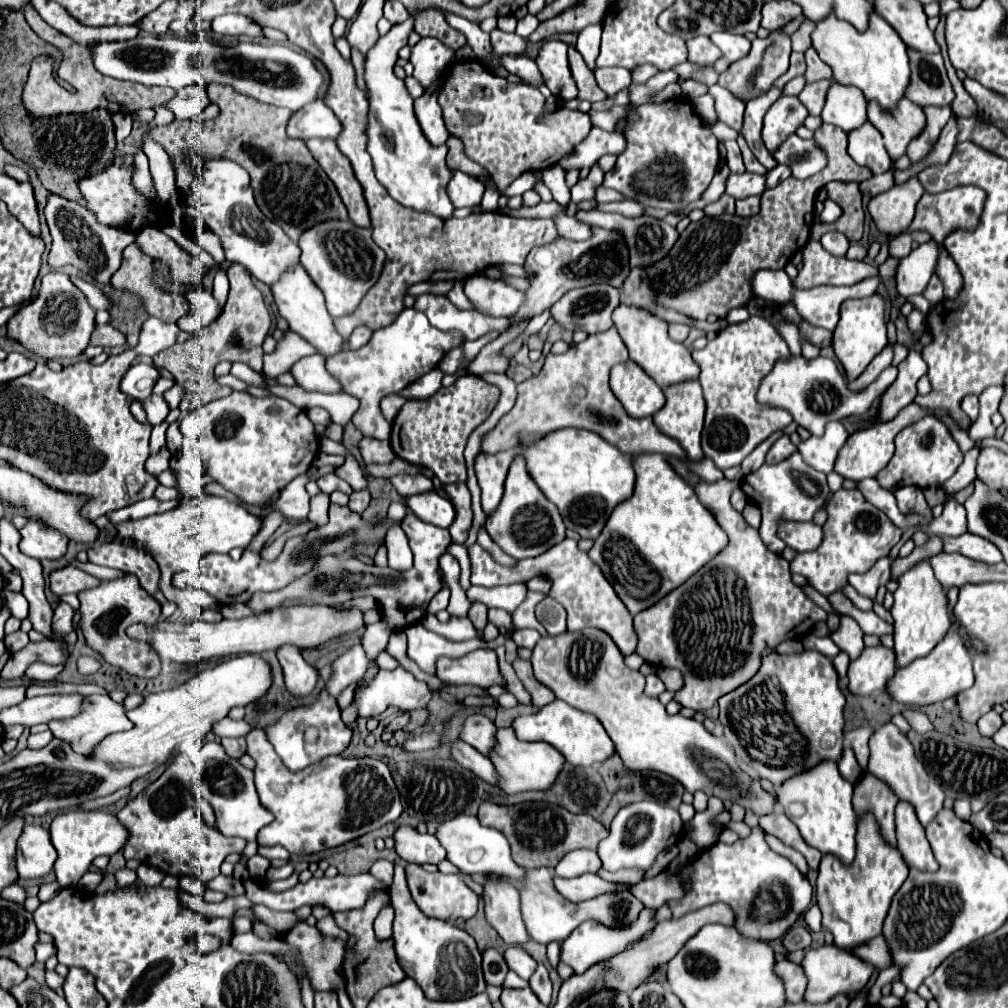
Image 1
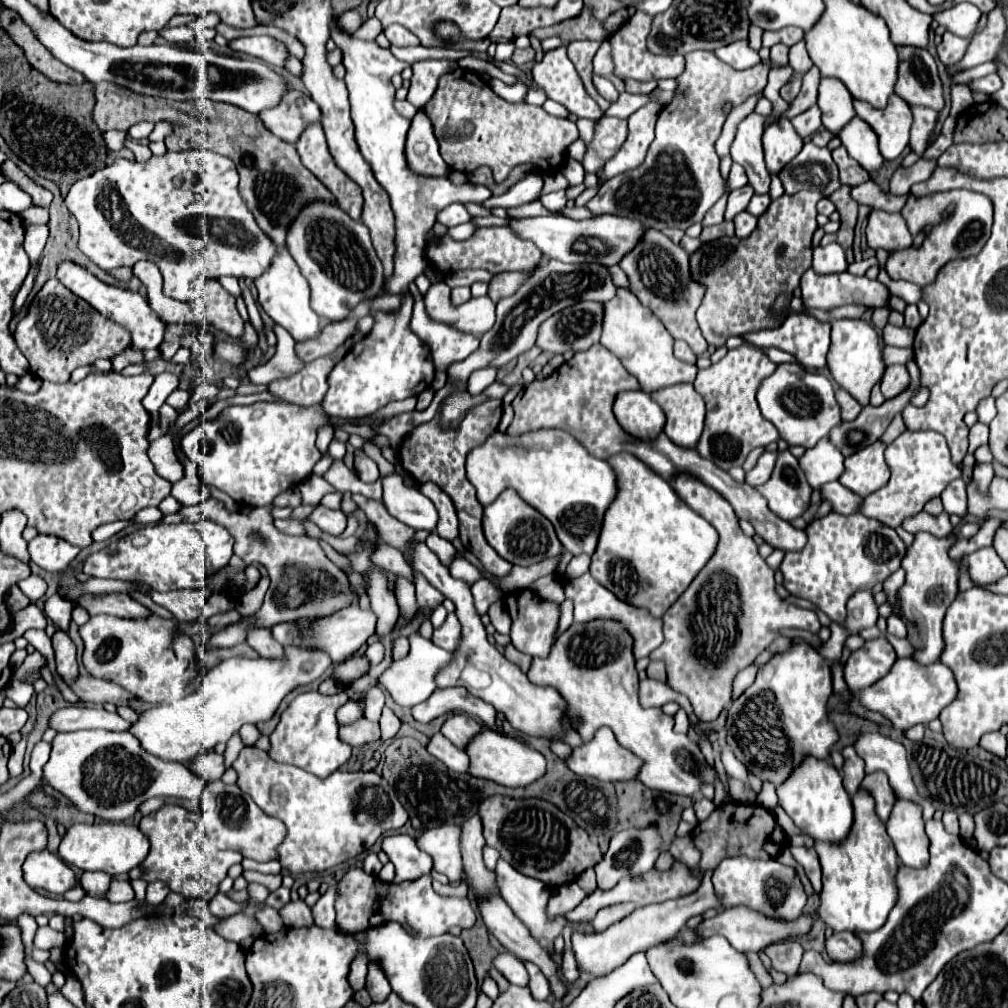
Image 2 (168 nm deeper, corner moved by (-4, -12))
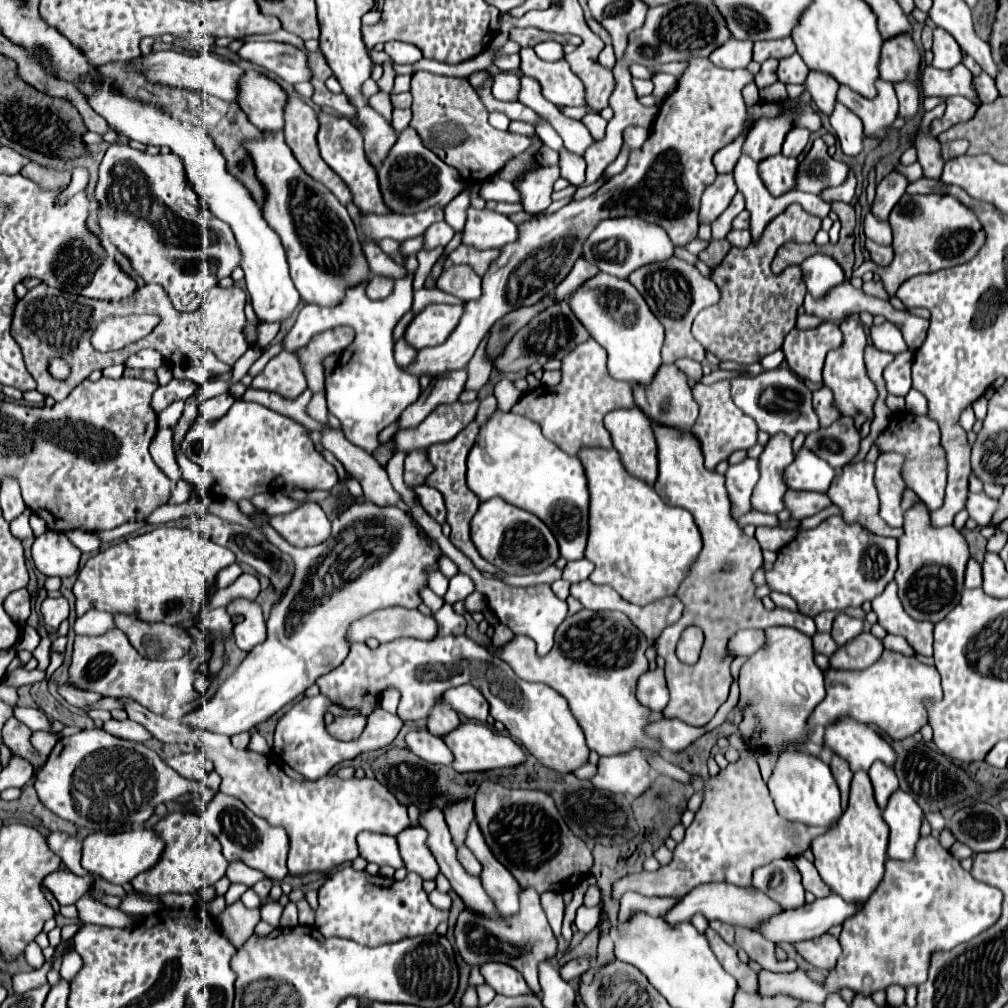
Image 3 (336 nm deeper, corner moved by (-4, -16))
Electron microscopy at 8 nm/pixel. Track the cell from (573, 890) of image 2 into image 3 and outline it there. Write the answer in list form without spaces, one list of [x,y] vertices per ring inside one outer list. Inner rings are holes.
[[[533,888],[519,890],[519,912],[513,916],[503,916],[501,920],[491,920],[489,916],[477,914],[473,910],[463,910],[455,922],[455,946],[461,958],[469,966],[481,966],[485,962],[503,962],[517,968],[529,988],[539,994],[537,968],[541,962],[551,960],[557,954],[557,938],[551,932],[547,916],[539,904],[539,894]]]

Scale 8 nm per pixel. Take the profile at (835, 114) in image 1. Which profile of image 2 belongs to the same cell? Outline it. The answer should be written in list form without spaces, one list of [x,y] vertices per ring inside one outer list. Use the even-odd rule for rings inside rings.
[[[821,80],[819,108],[823,112],[823,126],[833,134],[839,134],[857,116],[853,96],[847,92],[847,86],[841,80]]]

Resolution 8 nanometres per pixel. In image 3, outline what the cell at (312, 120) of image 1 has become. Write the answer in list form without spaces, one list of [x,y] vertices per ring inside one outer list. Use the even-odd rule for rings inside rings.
[[[245,70],[243,78],[239,78],[239,98],[237,104],[241,110],[249,116],[249,120],[259,128],[259,130],[283,130],[283,104],[287,100],[287,94],[283,88],[267,78],[265,74],[257,70]]]

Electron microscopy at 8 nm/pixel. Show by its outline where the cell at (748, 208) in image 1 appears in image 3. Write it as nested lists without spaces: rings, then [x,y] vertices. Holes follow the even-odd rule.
[[[731,230],[727,234],[727,240],[731,240],[731,244],[737,248],[747,248],[751,244],[751,236],[747,230]]]

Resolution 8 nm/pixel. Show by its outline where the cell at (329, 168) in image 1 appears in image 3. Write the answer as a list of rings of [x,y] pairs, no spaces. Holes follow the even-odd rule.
[[[289,96],[289,98],[287,98],[287,104],[285,104],[285,108],[283,108],[283,114],[285,114],[285,142],[287,142],[287,146],[293,150],[293,156],[297,158],[297,162],[301,164],[301,168],[303,168],[311,178],[315,178],[317,182],[325,184],[325,186],[339,198],[341,204],[351,202],[351,192],[349,192],[349,188],[343,184],[343,180],[339,180],[339,176],[335,176],[335,172],[325,164],[325,160],[323,160],[321,154],[319,154],[317,140],[315,140],[317,128],[319,128],[319,124],[317,124],[317,112],[315,112],[311,106],[307,106],[301,98]]]

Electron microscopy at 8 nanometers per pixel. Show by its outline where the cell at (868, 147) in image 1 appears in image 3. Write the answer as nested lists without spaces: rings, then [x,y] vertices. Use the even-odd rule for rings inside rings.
[[[835,102],[835,108],[829,118],[831,118],[831,126],[843,146],[843,152],[849,156],[857,156],[863,148],[863,138],[865,138],[861,120],[851,110],[847,110],[841,102]]]

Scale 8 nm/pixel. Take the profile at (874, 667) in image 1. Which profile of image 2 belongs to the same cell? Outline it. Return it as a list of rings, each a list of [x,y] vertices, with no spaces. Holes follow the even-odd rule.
[[[885,636],[865,642],[865,648],[853,652],[847,664],[843,666],[849,690],[859,692],[863,688],[873,686],[875,682],[889,674],[895,660],[897,654]]]

